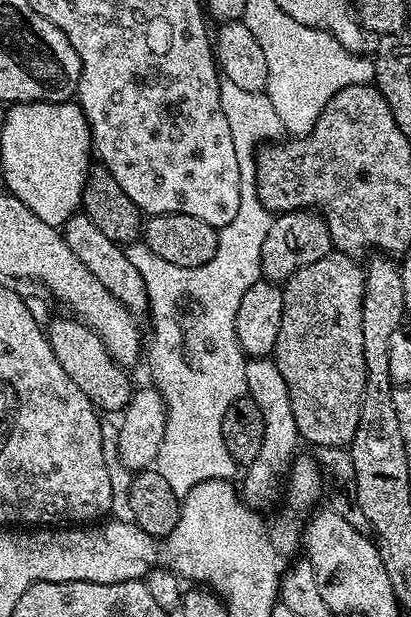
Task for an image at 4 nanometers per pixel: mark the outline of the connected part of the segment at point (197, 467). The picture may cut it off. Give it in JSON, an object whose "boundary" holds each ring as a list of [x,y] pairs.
{"boundary":[[[221,75],[220,101],[222,114],[226,117],[226,126],[230,126],[230,138],[234,138],[234,154],[238,154],[238,174],[240,175],[240,201],[238,214],[226,227],[219,229],[218,250],[214,250],[214,258],[206,262],[206,266],[174,266],[174,262],[166,262],[166,258],[158,258],[148,249],[147,244],[135,242],[127,245],[127,256],[134,264],[134,270],[142,274],[142,282],[148,295],[147,315],[152,316],[154,336],[150,348],[146,350],[146,358],[150,360],[151,383],[164,400],[167,410],[167,422],[164,424],[162,445],[160,445],[154,470],[169,483],[174,493],[183,497],[198,482],[206,480],[229,480],[238,471],[236,459],[226,447],[222,438],[222,419],[226,411],[244,395],[247,395],[246,364],[248,358],[241,350],[234,330],[234,318],[238,318],[238,305],[242,302],[246,290],[254,286],[254,282],[262,279],[260,263],[262,262],[262,244],[266,242],[266,234],[270,234],[270,226],[274,219],[273,213],[258,198],[256,189],[256,153],[261,146],[276,142],[285,135],[285,129],[274,110],[273,103],[266,92],[242,90],[231,78]]]}

